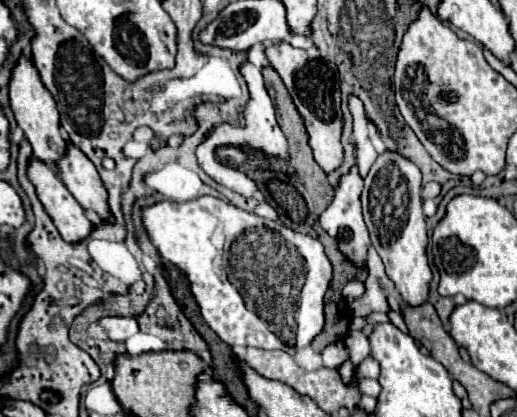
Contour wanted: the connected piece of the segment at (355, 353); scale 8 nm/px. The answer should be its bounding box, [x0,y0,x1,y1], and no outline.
[344,330,370,366]

